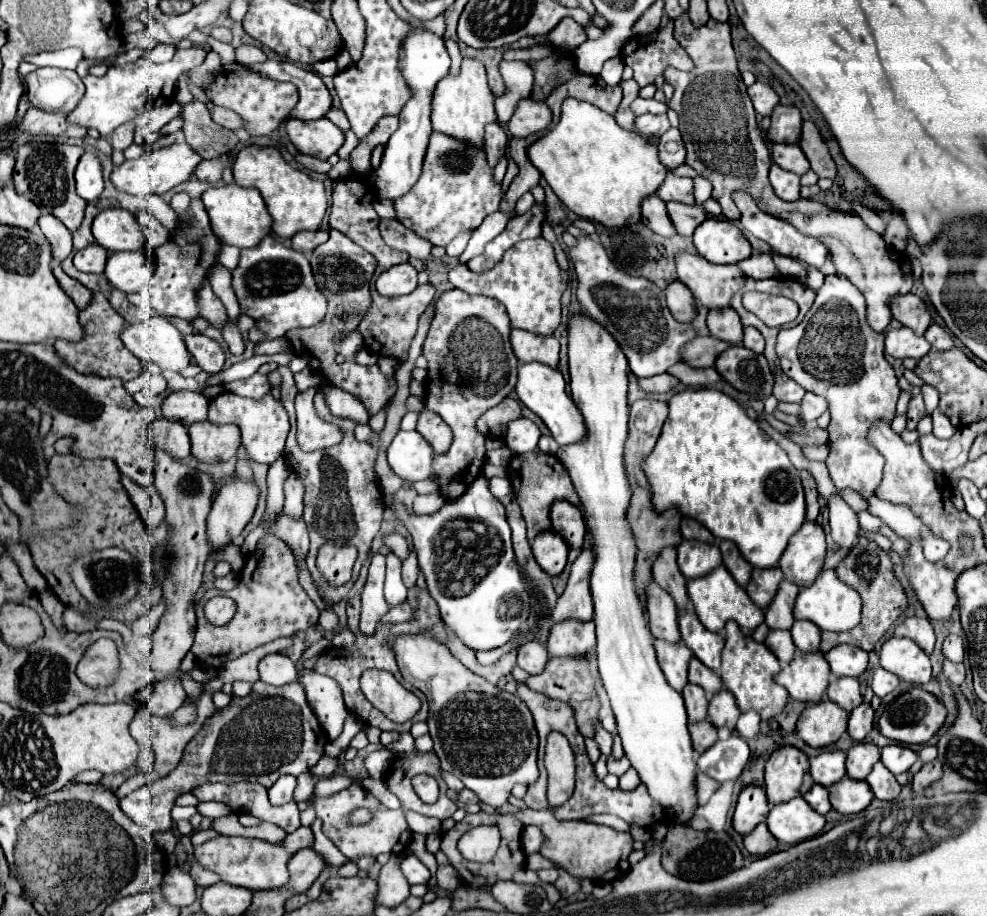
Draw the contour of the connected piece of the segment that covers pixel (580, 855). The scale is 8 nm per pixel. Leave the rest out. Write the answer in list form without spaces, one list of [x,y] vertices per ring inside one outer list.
[[[527,808],[519,810],[516,817],[522,821],[522,825],[536,825],[542,829],[542,833],[546,835],[546,839],[550,843],[544,845],[540,853],[546,859],[556,861],[554,865],[568,871],[572,877],[576,877],[576,879],[594,879],[596,877],[596,881],[616,881],[626,875],[626,841],[628,841],[628,855],[632,853],[630,833],[622,833],[622,831],[616,831],[606,825],[582,820],[554,819],[552,811],[548,811],[548,809],[540,811]]]

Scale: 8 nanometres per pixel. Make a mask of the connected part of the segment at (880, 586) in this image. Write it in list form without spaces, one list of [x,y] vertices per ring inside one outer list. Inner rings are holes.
[[[860,537],[858,545],[850,549],[850,553],[846,555],[846,559],[836,567],[838,577],[848,583],[850,587],[854,587],[860,597],[862,597],[862,621],[858,627],[844,631],[844,633],[826,633],[822,631],[822,645],[820,649],[826,653],[836,645],[848,643],[848,645],[856,645],[862,647],[864,651],[872,651],[876,641],[884,637],[884,633],[894,625],[894,621],[900,617],[900,613],[904,613],[908,609],[908,597],[900,585],[900,581],[894,577],[894,565],[888,557],[886,551],[882,551],[874,541]]]

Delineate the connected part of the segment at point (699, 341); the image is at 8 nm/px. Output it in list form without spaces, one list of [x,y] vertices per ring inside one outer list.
[[[696,337],[684,345],[684,351],[680,353],[680,361],[692,367],[714,367],[716,357],[728,347],[730,347],[728,343],[716,337]]]

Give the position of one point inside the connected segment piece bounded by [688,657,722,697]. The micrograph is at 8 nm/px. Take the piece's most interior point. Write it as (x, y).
(698, 674)

